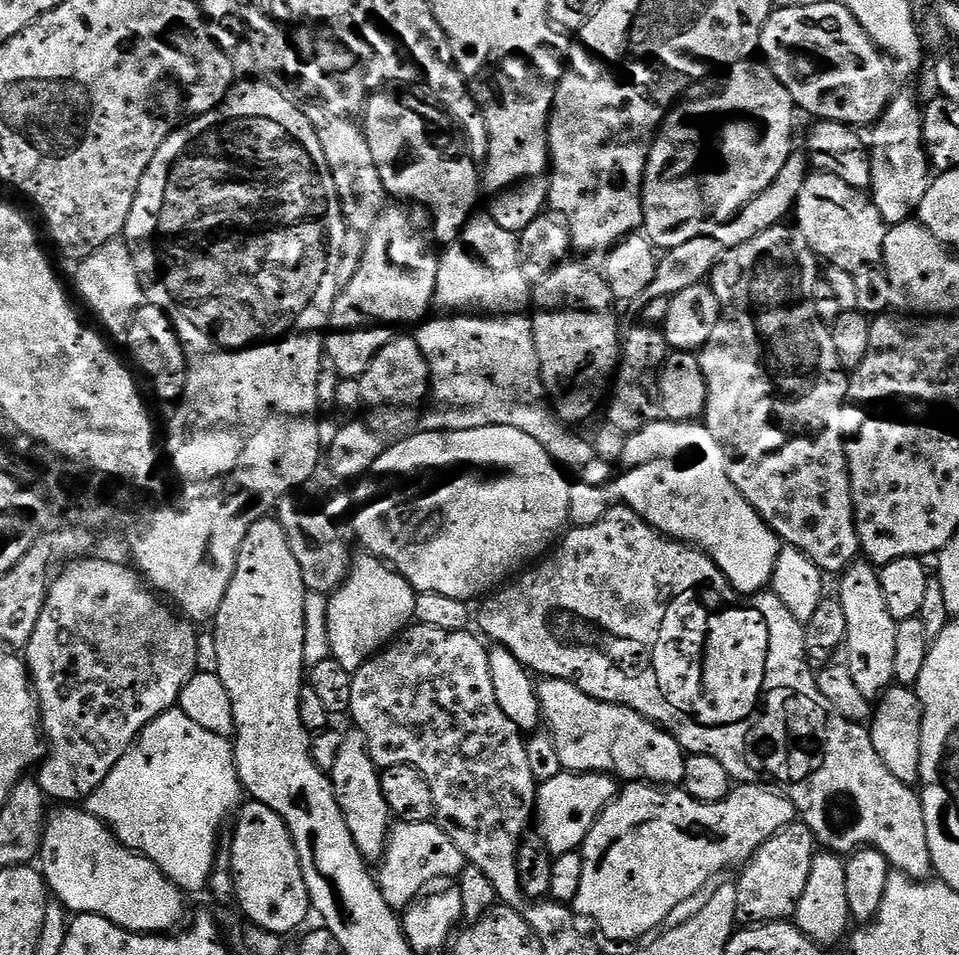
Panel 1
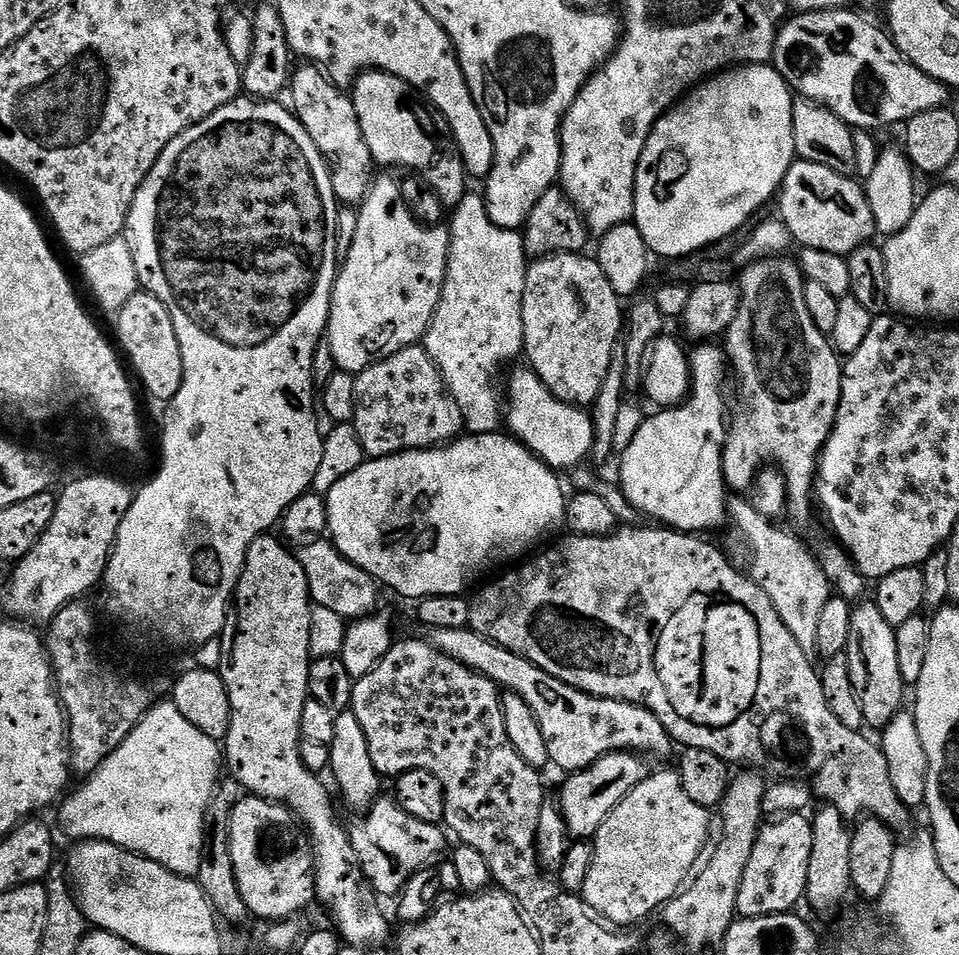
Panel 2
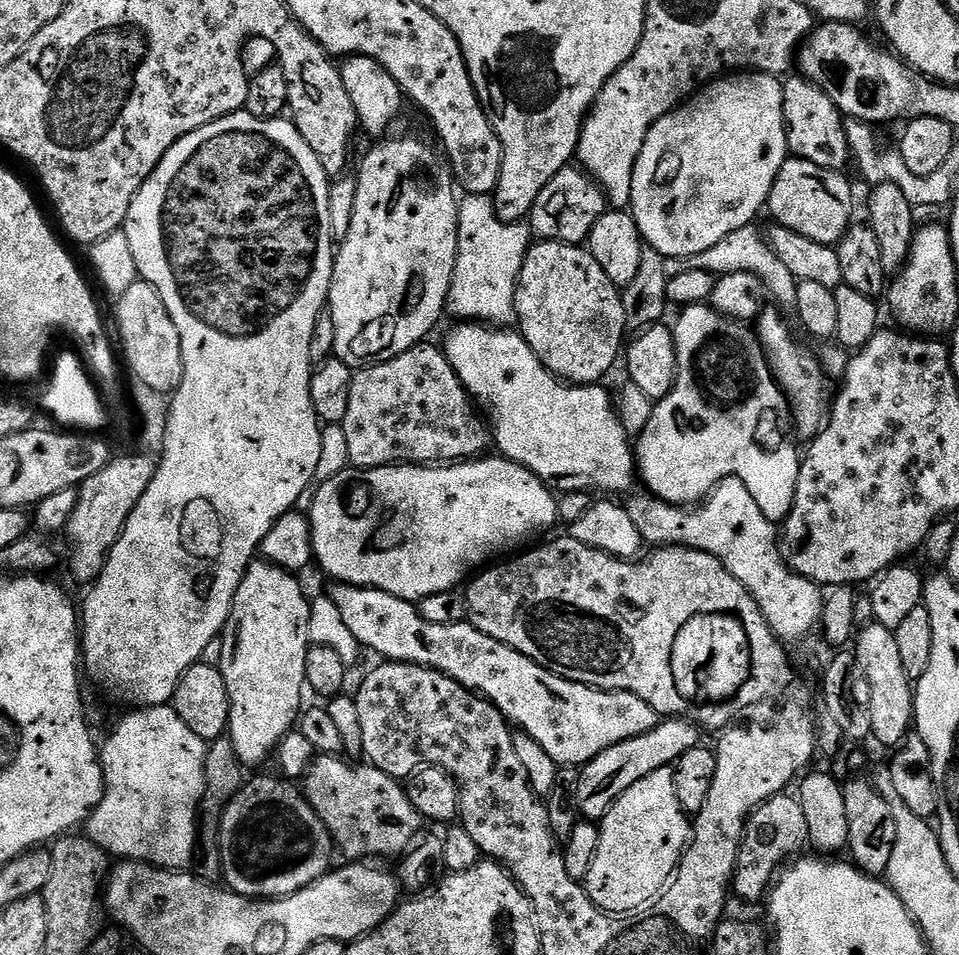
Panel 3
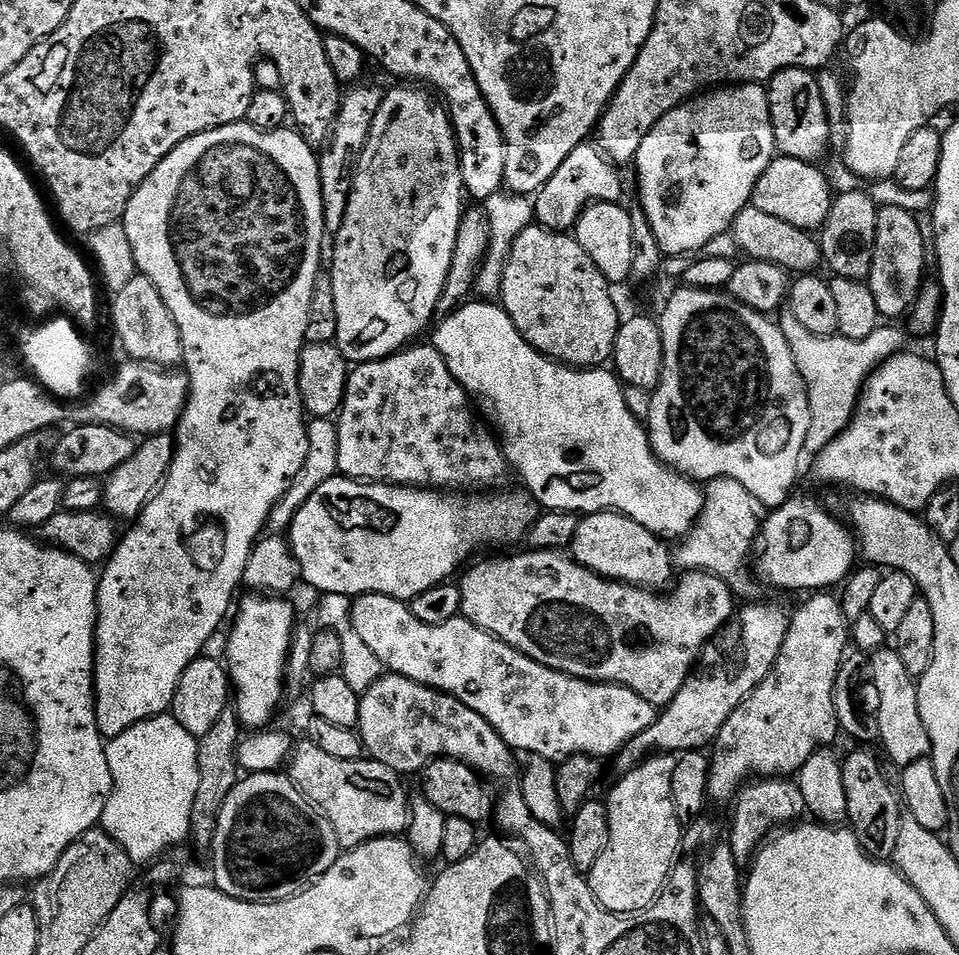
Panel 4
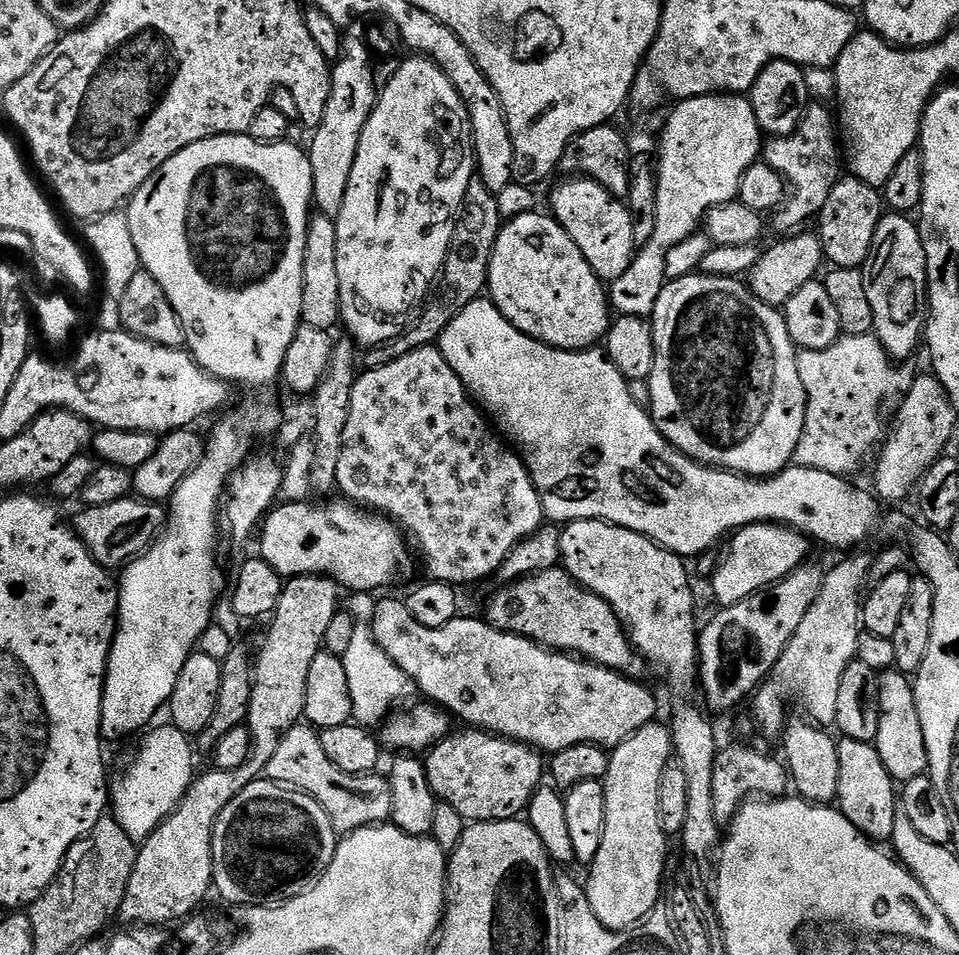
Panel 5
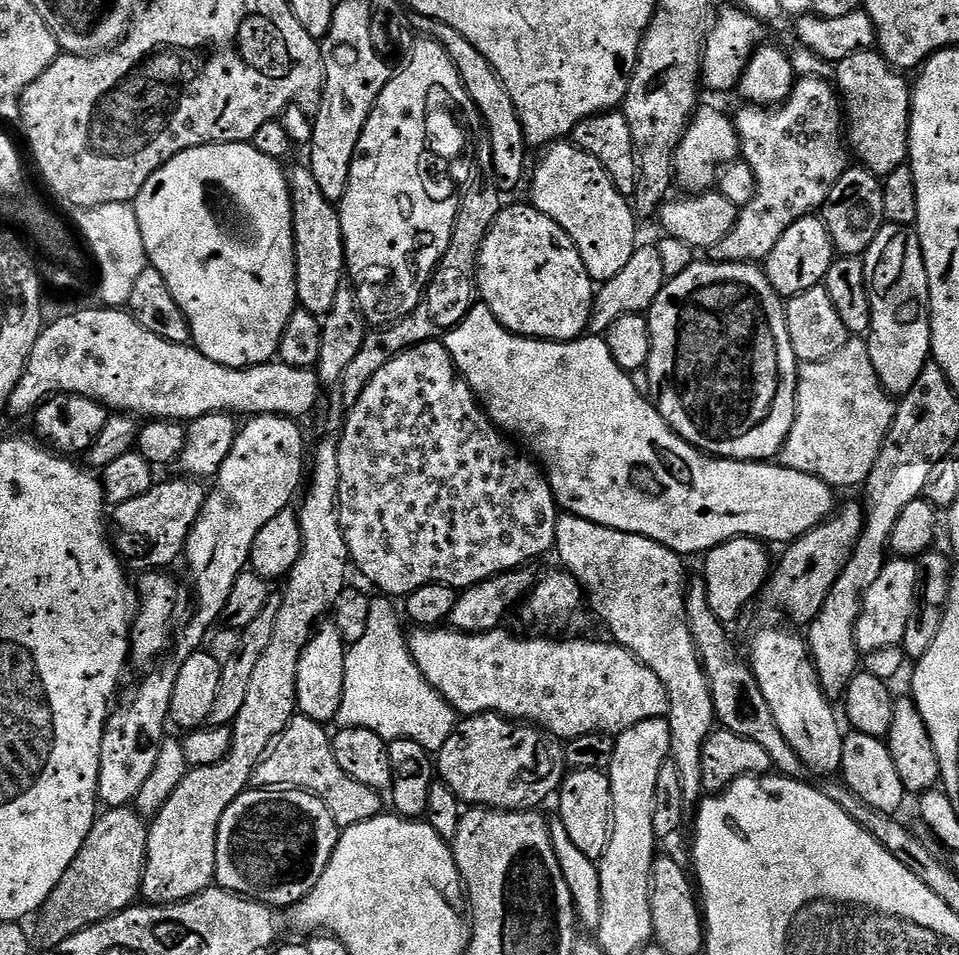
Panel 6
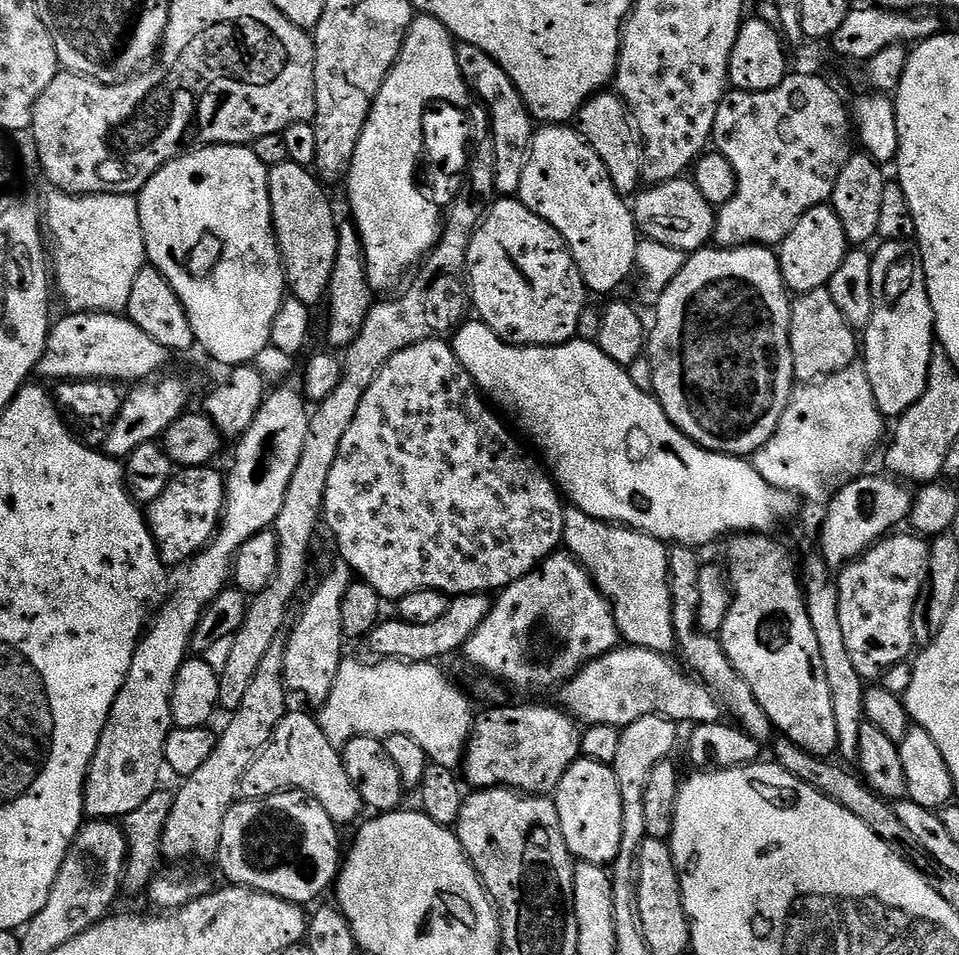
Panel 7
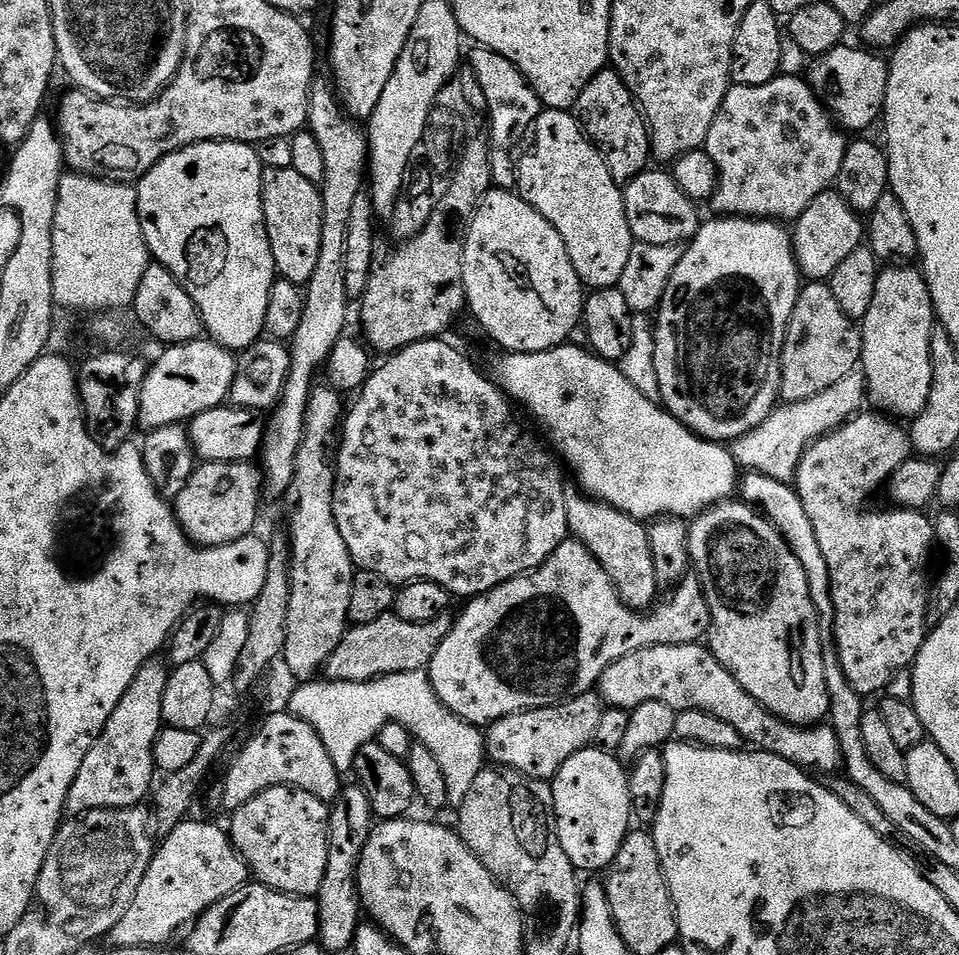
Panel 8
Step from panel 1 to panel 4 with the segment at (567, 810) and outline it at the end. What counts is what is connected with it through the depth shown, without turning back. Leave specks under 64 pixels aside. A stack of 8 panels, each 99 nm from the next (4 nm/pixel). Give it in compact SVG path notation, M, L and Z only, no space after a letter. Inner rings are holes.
M748 602L739 609L732 637L710 645L704 652L704 661L696 668L696 676L689 675L680 693L657 715L655 722L624 745L618 756L621 769L635 768L653 754L699 752L715 741L722 726L726 726L726 718L770 674L774 662L778 662L782 642L786 642L786 630L792 621L789 609L780 604L760 603Z

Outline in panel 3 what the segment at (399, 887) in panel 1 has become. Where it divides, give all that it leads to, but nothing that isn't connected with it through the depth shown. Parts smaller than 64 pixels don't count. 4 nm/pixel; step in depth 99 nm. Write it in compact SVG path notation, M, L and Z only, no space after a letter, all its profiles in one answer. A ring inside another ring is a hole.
M320 754L313 760L307 776L303 777L302 795L304 799L318 814L318 818L322 818L335 847L339 851L341 848L349 856L347 858L349 861L360 862L365 858L372 858L368 856L403 857L413 847L417 837L421 835L422 818L418 814L418 810L414 810L414 806L410 806L410 798L405 785L401 781L399 784L392 775L391 771L383 772L367 762L349 762L340 756Z

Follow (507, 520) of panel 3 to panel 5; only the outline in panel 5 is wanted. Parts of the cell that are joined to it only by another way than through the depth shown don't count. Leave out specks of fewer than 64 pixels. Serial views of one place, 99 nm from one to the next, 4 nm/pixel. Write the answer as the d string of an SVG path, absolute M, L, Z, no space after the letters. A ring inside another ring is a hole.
M339 499L332 504L336 516L312 504L313 502L277 503L264 518L258 532L260 559L265 560L283 578L326 576L329 580L336 581L341 589L351 590L353 593L375 593L375 588L384 588L395 582L400 567L408 560L409 545L405 535L387 517L363 510L347 499Z

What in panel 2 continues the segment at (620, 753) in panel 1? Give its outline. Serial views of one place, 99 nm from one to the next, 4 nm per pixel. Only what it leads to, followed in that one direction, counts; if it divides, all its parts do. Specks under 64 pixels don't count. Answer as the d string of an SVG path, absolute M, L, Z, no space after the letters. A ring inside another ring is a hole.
M459 628L458 630L435 630L430 636L431 643L436 645L438 650L445 652L450 658L454 658L458 662L462 662L467 668L472 668L476 672L481 672L486 678L490 678L501 689L507 690L515 694L515 696L521 696L526 702L526 706L530 706L530 710L534 710L534 718L538 718L538 726L542 730L542 738L546 738L546 750L548 751L548 759L553 765L557 764L560 768L565 768L565 773L571 774L579 772L582 768L589 768L594 761L598 758L602 758L608 752L635 752L637 754L649 754L653 752L656 756L668 756L674 749L674 741L672 735L664 729L662 722L658 722L658 718L643 704L631 704L625 700L604 700L600 696L591 697L586 692L580 692L574 686L570 686L566 682L562 682L558 678L554 678L550 674L546 674L546 670L542 670L538 666L534 666L526 658L522 658L518 654L514 654L510 650L506 650L502 646L498 646L493 640L487 640L484 636L479 636L477 632L473 632L471 628Z

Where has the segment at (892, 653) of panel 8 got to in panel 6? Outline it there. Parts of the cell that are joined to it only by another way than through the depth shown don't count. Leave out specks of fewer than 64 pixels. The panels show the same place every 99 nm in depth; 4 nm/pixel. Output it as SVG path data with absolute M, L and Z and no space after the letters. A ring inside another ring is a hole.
M892 558L885 563L878 578L868 584L860 602L856 624L852 627L857 653L867 654L874 650L886 650L886 646L903 645L915 585L916 565L911 559Z

